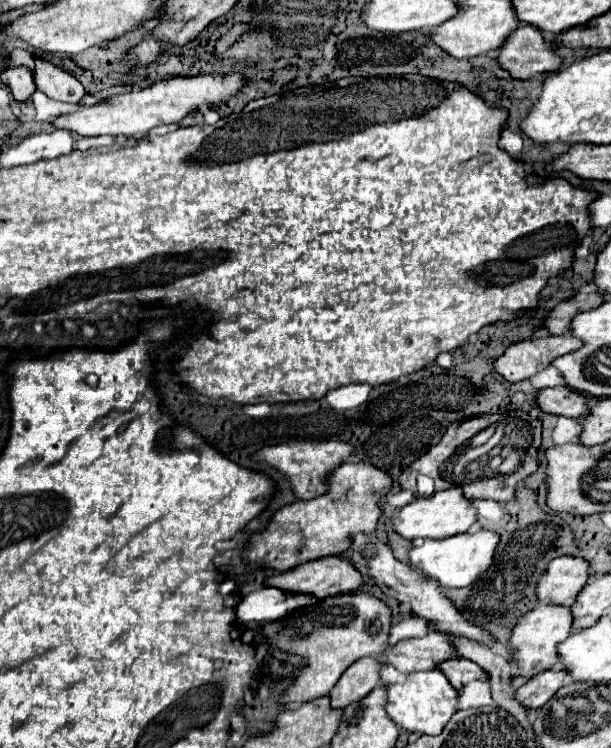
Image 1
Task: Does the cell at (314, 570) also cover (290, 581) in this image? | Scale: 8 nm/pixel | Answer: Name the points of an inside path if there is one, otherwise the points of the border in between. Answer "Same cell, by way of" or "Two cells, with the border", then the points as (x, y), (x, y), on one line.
Same cell, by way of (302, 574)

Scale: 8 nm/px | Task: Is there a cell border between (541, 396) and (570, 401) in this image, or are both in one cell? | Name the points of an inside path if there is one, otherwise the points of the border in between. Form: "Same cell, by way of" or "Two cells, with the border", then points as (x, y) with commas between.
Same cell, by way of (562, 408)

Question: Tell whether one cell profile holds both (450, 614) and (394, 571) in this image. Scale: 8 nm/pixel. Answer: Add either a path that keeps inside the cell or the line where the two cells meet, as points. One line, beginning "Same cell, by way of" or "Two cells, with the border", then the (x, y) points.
Same cell, by way of (420, 596)

